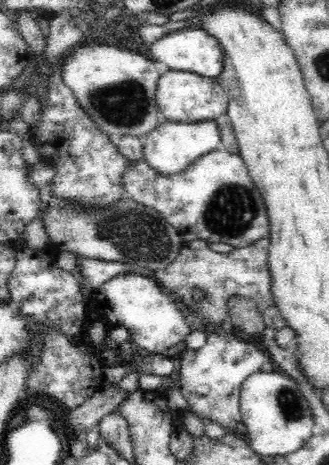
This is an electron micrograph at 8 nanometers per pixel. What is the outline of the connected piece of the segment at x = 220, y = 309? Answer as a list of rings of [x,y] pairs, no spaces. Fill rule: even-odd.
[[[200,238],[186,242],[169,266],[154,272],[155,279],[172,293],[180,295],[190,309],[200,309],[194,313],[208,323],[222,323],[226,319],[226,301],[240,295],[250,298],[257,305],[266,327],[276,332],[287,330],[284,318],[280,316],[272,299],[272,284],[269,283],[268,273],[269,238],[259,239],[244,248],[232,249],[230,253],[216,253],[210,249],[210,243]],[[196,287],[205,291],[205,298],[201,302],[196,302],[190,294]]]

